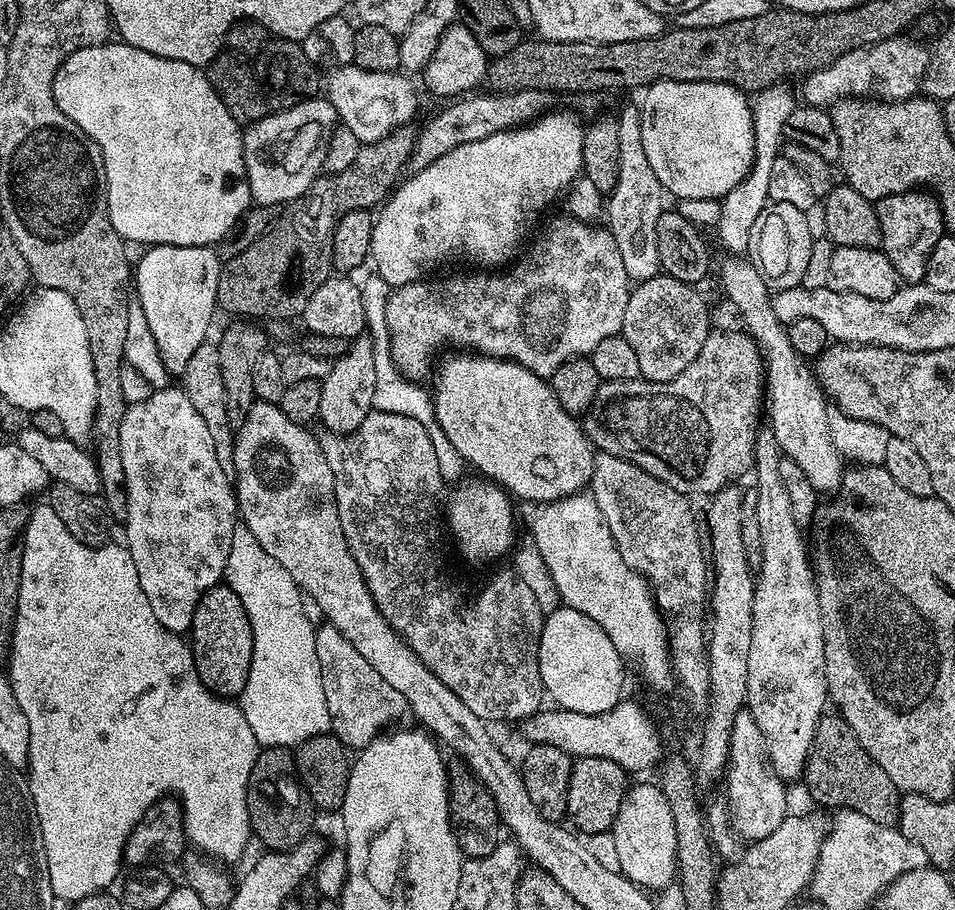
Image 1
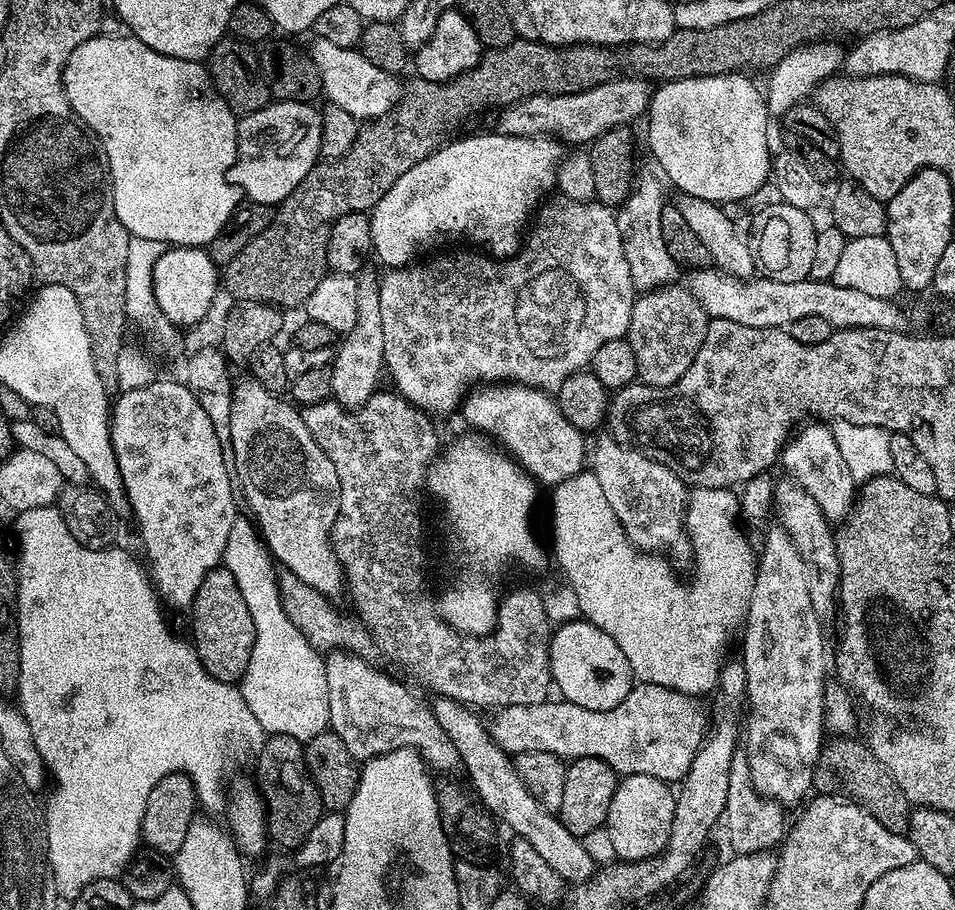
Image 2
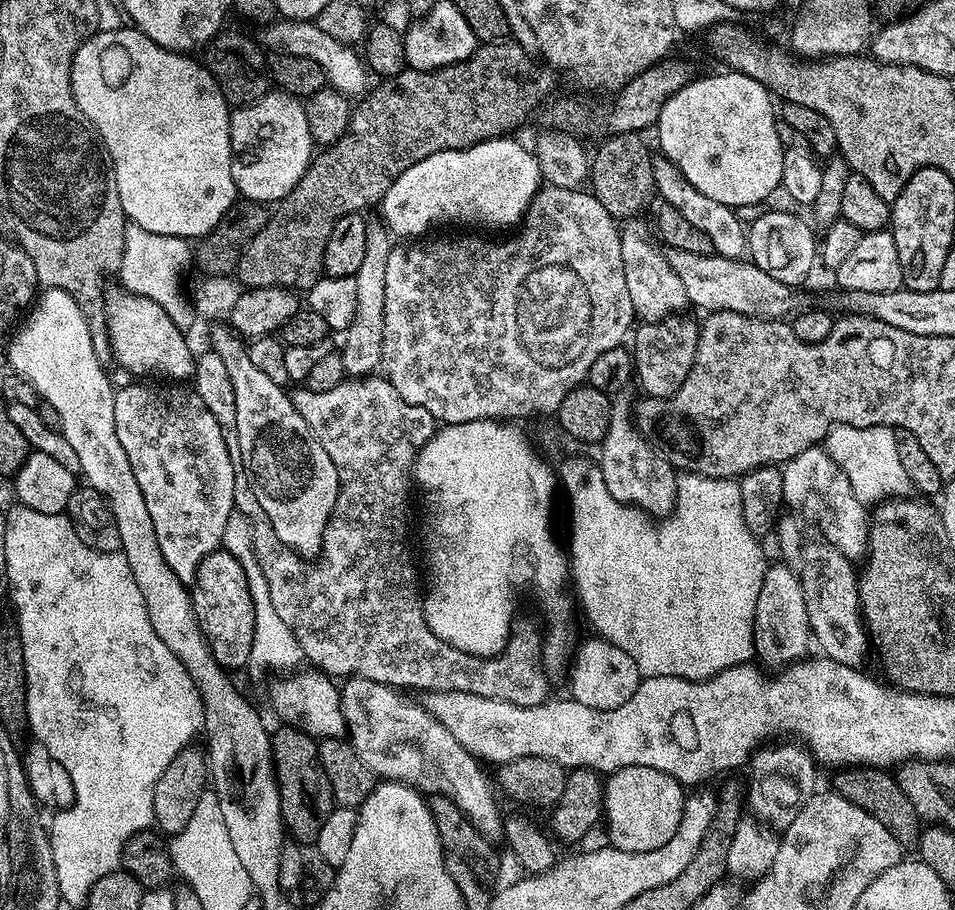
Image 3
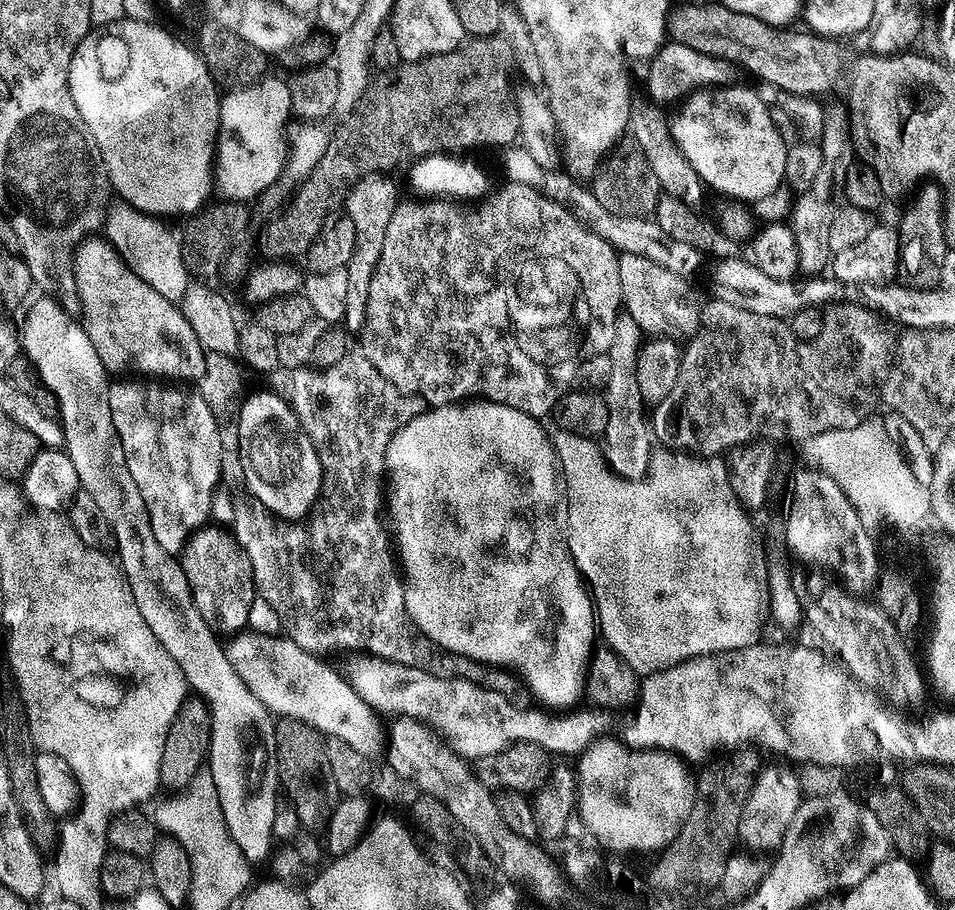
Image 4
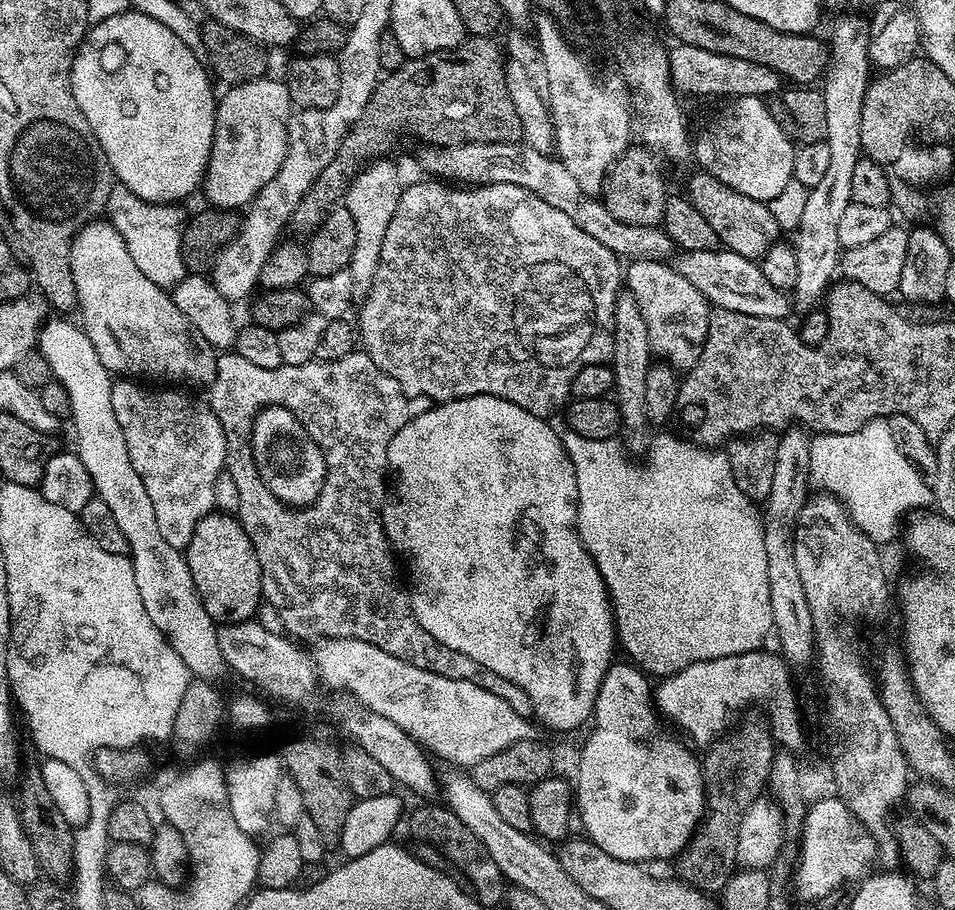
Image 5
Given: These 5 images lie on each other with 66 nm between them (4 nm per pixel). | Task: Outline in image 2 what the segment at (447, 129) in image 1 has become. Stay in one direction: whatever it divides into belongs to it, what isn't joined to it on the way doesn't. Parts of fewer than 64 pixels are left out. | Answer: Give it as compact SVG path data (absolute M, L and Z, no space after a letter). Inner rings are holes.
M635 76L611 80L602 86L574 94L531 96L499 109L495 113L494 132L498 136L547 136L559 138L566 144L588 146L602 134L606 134L606 130L631 125L631 120L636 120L639 116L641 119L647 113L649 99L649 81Z

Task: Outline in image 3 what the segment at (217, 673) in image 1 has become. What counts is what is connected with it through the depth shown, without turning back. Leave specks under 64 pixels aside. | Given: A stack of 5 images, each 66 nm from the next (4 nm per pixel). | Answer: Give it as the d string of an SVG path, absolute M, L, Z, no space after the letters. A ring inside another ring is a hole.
M223 550L206 554L190 585L190 595L198 626L220 667L225 670L245 667L254 642L254 602L238 558Z

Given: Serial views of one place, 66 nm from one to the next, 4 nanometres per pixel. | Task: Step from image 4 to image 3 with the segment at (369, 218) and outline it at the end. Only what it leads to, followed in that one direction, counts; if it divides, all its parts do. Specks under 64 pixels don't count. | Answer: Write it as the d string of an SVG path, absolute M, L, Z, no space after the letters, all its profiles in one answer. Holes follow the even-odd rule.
M369 223L364 229L364 253L356 271L356 305L350 326L342 333L344 348L339 349L345 373L349 377L363 377L375 373L381 367L382 330L384 329L384 286L386 282L386 258L393 243L383 223Z

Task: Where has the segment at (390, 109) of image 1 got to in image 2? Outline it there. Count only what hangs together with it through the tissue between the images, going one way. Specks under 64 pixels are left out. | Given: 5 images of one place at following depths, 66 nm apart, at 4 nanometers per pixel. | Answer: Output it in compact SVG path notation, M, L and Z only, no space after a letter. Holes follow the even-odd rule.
M320 37L313 41L308 53L318 69L321 93L329 103L342 107L358 122L370 122L384 116L400 100L403 87L398 82L399 77L371 65L359 49L337 46Z

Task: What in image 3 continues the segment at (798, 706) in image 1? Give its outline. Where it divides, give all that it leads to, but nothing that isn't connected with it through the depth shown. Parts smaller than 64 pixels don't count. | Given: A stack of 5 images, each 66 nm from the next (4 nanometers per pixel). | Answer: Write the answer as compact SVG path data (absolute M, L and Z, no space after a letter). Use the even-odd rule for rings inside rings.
M769 563L765 567L762 584L758 590L758 600L752 623L752 646L755 659L761 665L787 666L793 662L799 662L809 655L808 642L810 646L806 604L803 601L799 578L785 563ZM769 743L767 746L757 747L751 753L750 763L747 765L747 768L749 767L747 807L748 804L752 807L751 815L755 819L776 830L787 830L790 822L794 822L800 807L817 787L817 785L815 786L817 761L812 759L811 752L803 743L795 743ZM768 746L769 748L764 748ZM751 762L752 765L750 765Z

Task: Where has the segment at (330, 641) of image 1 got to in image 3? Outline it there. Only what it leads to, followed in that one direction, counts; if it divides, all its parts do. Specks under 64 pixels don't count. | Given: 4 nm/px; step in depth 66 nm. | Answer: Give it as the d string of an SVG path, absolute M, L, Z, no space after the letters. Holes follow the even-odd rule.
M353 675L345 679L340 688L340 709L344 715L348 743L358 754L358 758L362 758L364 765L377 777L407 782L424 794L448 796L450 802L454 802L454 806L462 810L464 817L486 839L499 841L504 835L502 811L500 812L499 806L496 805L496 798L480 770L481 763L476 756L465 750L462 742L458 742L458 738L450 734L450 730L446 730L446 726L442 726L442 722L438 722L438 718L428 713L423 703L415 704L404 696L407 695L403 691L387 684L365 680L363 676Z

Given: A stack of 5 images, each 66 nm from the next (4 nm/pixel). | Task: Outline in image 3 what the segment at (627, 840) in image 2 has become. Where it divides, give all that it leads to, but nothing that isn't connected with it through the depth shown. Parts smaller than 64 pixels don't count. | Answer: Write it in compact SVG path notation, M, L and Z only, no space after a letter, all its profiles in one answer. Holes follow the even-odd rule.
M626 766L625 768L618 768L615 769L607 779L605 779L602 784L602 816L605 821L608 819L608 824L606 823L606 831L608 833L609 841L611 841L615 847L621 848L622 850L630 850L631 852L654 850L658 846L665 844L674 834L674 830L680 821L680 811L684 808L686 792L682 785L680 785L680 783L678 783L670 774L666 774L662 770L654 770L650 766Z

